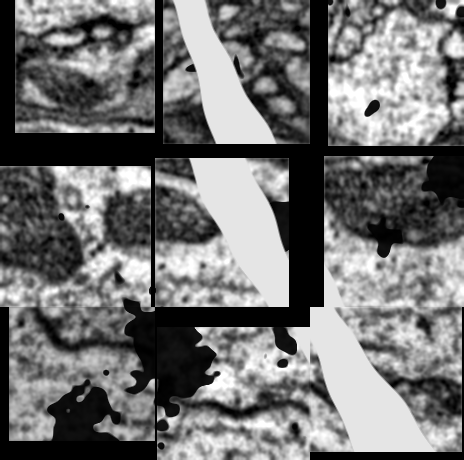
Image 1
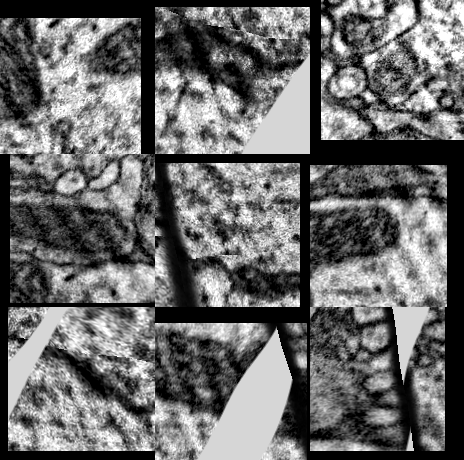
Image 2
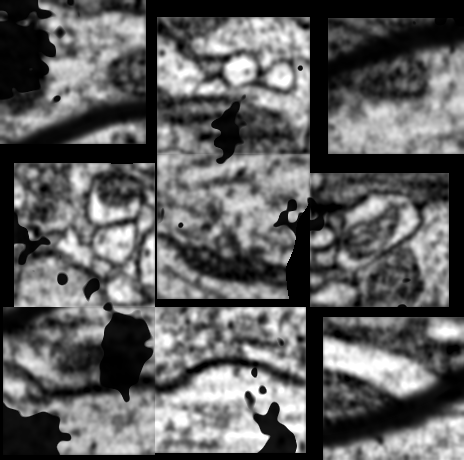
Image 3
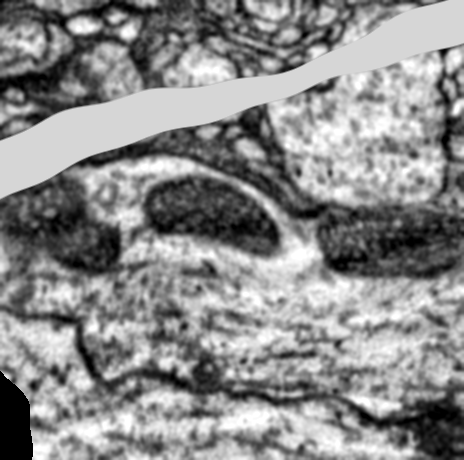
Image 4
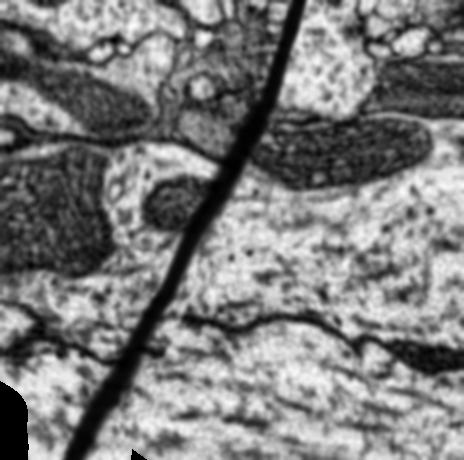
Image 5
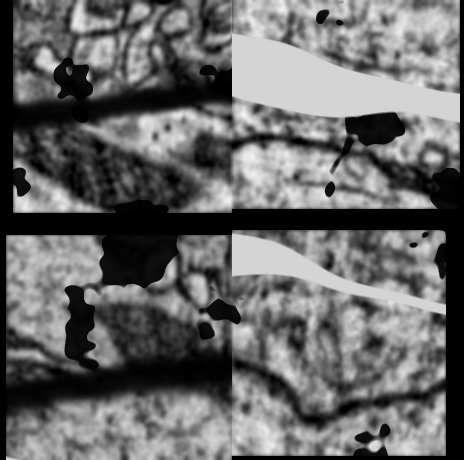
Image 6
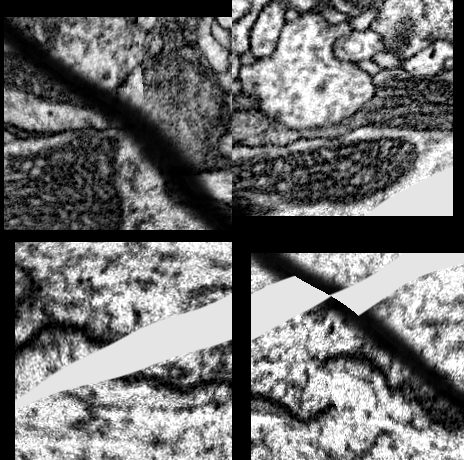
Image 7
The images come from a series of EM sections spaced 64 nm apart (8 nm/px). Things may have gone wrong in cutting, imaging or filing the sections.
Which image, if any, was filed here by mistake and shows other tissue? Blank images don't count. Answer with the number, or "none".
none

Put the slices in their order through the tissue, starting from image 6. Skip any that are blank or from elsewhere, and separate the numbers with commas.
6, 3, 2, 7, 5, 1, 4

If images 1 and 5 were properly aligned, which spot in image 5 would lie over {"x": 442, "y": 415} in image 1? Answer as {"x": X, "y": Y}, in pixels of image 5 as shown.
{"x": 409, "y": 380}

